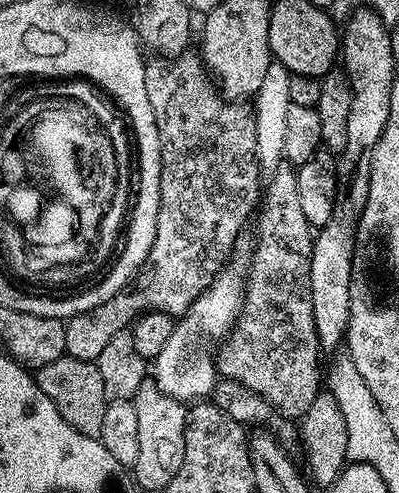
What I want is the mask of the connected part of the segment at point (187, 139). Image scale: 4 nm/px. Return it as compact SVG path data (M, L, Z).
M185 52L175 56L152 56L144 63L146 72L146 96L150 96L150 108L154 108L154 121L158 124L160 133L160 161L164 167L160 173L160 207L158 208L158 224L156 225L154 235L154 244L146 253L144 265L136 271L136 277L129 281L127 286L121 286L117 294L113 294L110 300L98 302L94 308L86 312L76 314L66 322L66 348L65 355L69 358L95 362L98 356L102 356L102 348L114 340L114 336L125 333L144 314L154 312L166 312L173 316L179 316L186 313L190 304L198 300L198 296L206 287L216 281L218 275L225 269L228 257L232 254L232 249L236 246L236 237L244 230L244 225L248 222L248 217L252 214L252 209L256 206L256 201L260 198L260 177L262 171L260 163L256 160L256 115L251 105L245 104L240 100L229 100L220 93L217 83L208 72L208 67L204 65L203 58L196 52Z

